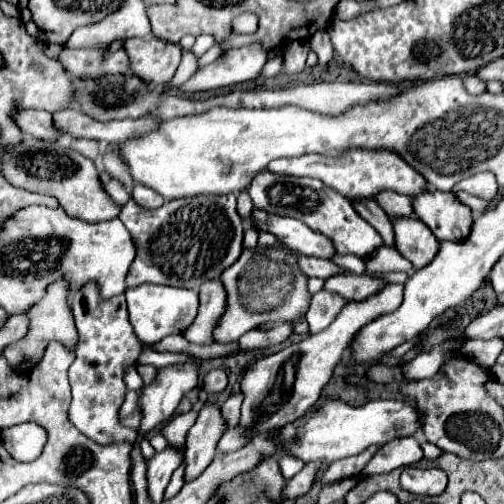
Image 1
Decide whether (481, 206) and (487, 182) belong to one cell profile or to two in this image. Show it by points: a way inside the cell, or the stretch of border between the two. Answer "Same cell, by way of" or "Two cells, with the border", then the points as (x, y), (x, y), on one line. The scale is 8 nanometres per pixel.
Two cells, with the border (456, 195), (460, 192), (463, 192), (472, 194), (472, 196), (477, 196), (478, 198), (489, 201)

